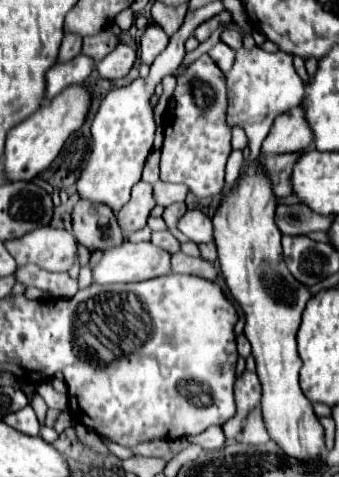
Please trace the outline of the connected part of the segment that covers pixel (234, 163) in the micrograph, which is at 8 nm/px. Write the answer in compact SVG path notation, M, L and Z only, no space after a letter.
M241 150L232 151L225 168L225 183L232 185L240 174L240 169L244 162Z

